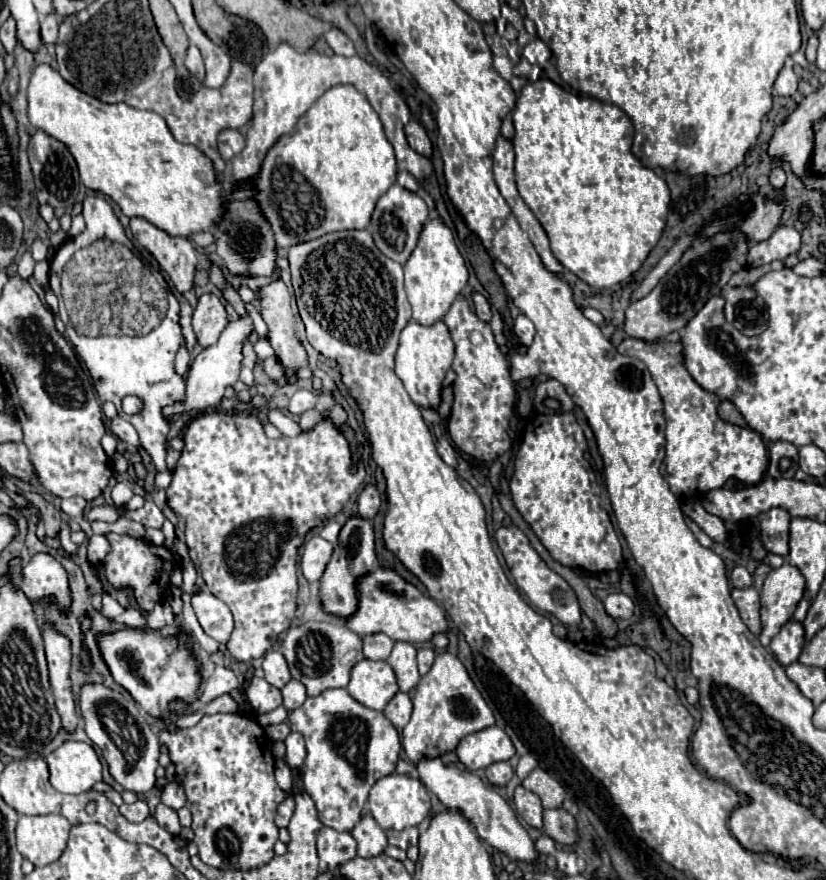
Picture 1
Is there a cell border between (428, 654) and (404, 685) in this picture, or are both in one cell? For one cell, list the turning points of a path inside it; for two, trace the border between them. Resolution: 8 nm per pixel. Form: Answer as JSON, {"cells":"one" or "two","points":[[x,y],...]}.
{"cells":"two","points":[[418,647],[416,660],[419,673],[422,676]]}

